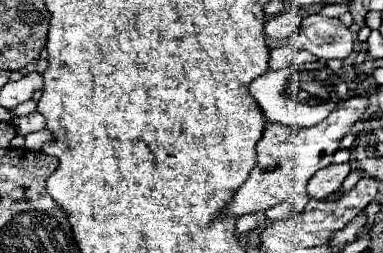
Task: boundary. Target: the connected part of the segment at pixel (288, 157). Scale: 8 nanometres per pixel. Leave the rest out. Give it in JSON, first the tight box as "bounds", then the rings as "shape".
{"bounds":[224,97,364,217],"shape":[[[354,97],[346,101],[344,105],[338,105],[330,117],[326,117],[322,123],[308,127],[308,129],[290,129],[286,125],[266,125],[262,139],[258,141],[258,159],[256,167],[252,169],[250,177],[242,183],[242,187],[236,191],[234,199],[226,205],[224,213],[240,217],[246,213],[266,211],[282,201],[292,201],[296,195],[306,191],[306,181],[310,177],[330,165],[330,155],[338,149],[340,139],[350,131],[352,123],[360,121],[364,115],[364,99]]]}

